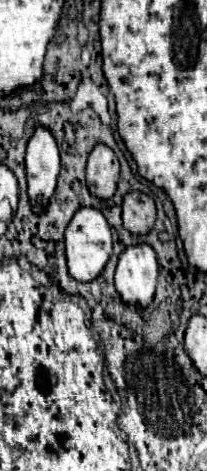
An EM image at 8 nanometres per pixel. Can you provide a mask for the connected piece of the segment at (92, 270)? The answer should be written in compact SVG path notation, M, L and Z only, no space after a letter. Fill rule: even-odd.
M82 207L80 211L76 211L66 229L66 261L70 277L74 277L76 281L96 279L104 271L110 255L112 255L112 235L104 215L92 207Z

